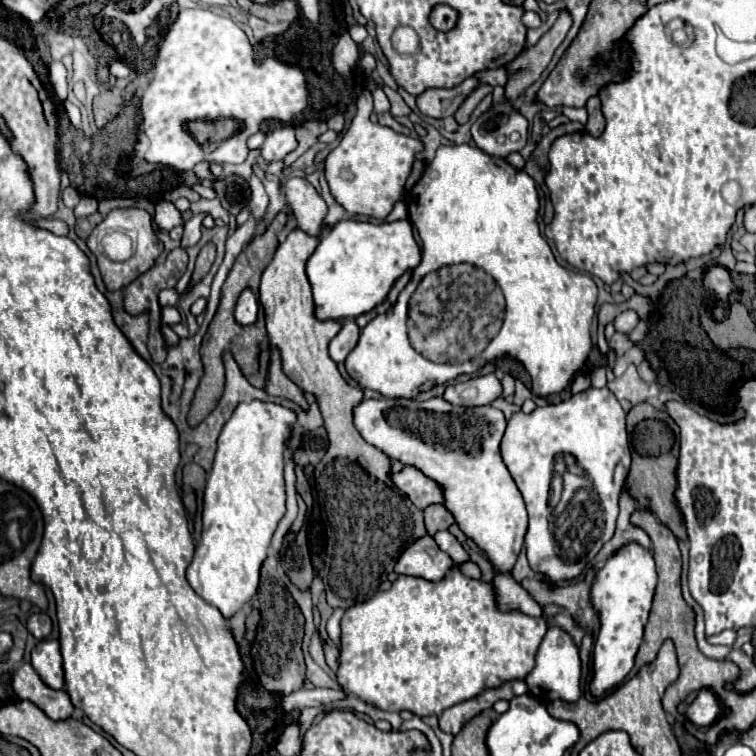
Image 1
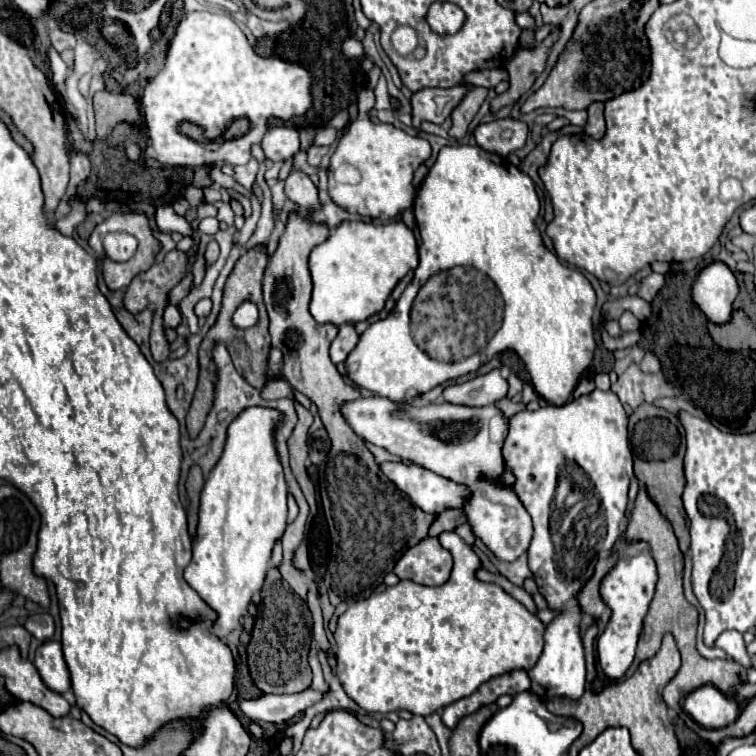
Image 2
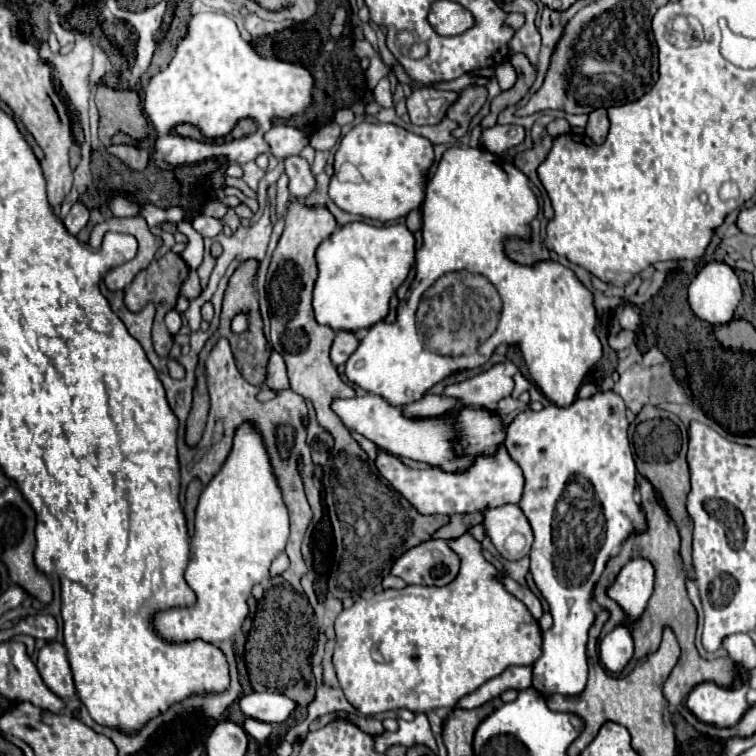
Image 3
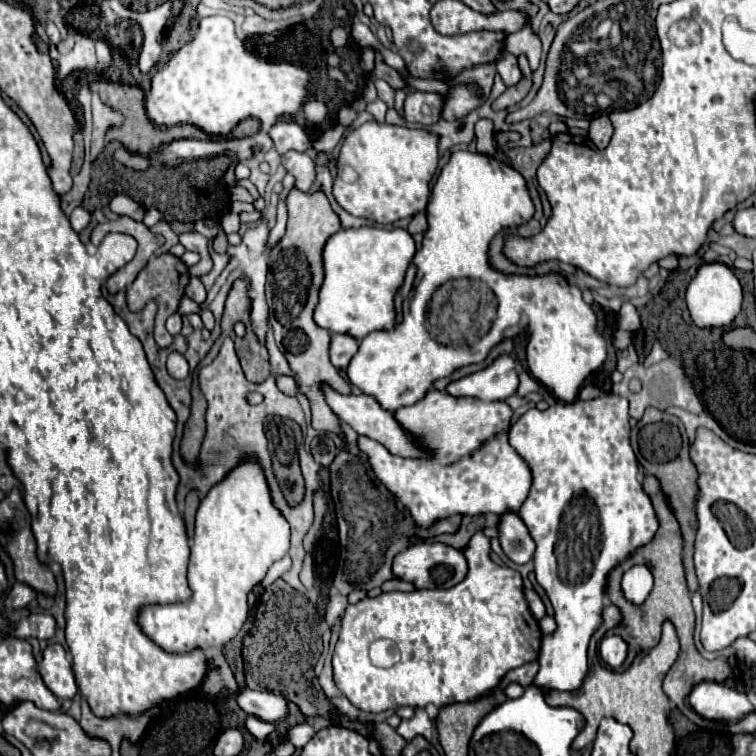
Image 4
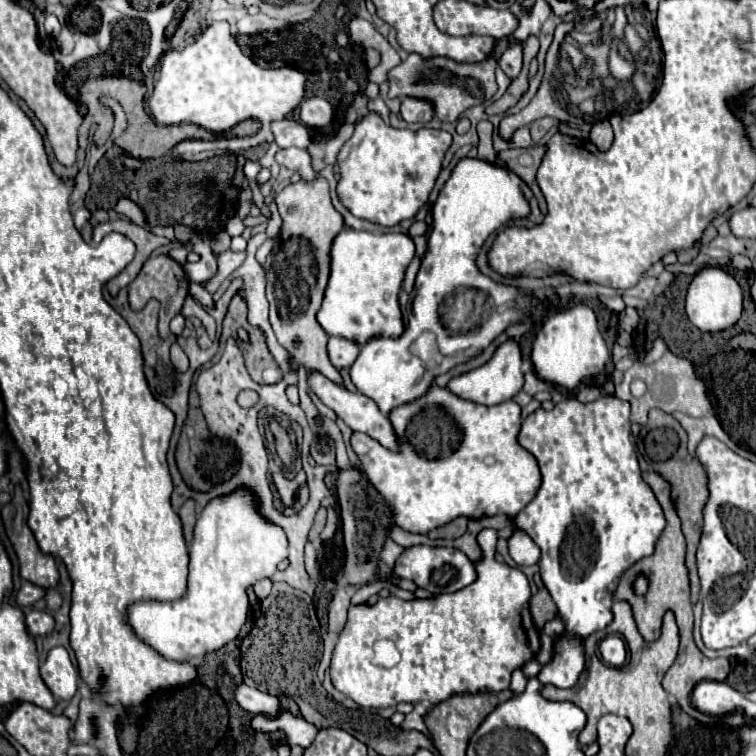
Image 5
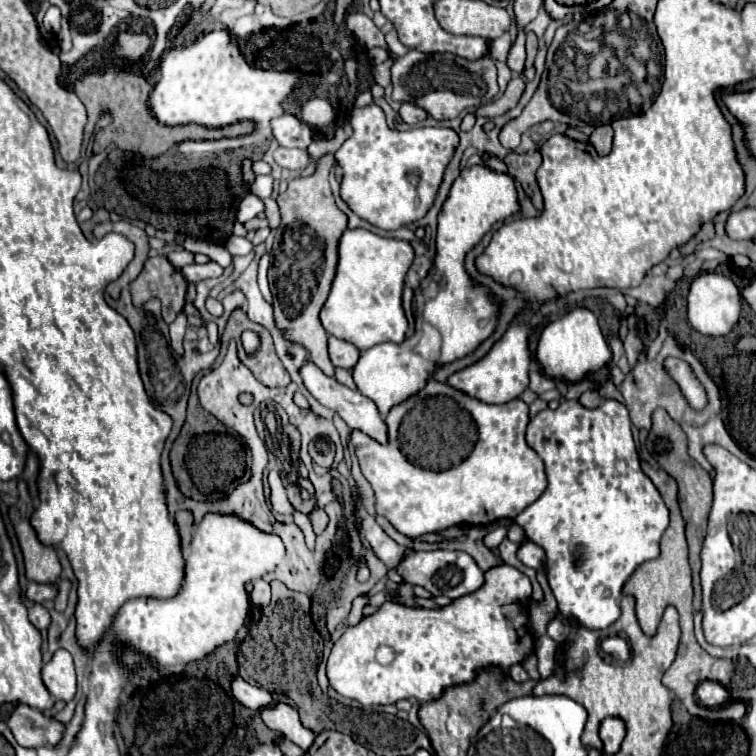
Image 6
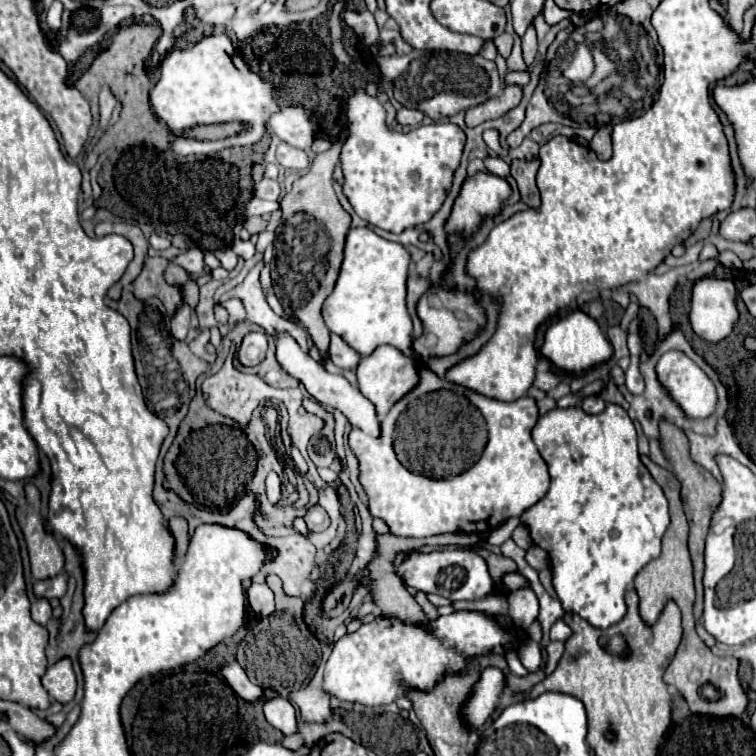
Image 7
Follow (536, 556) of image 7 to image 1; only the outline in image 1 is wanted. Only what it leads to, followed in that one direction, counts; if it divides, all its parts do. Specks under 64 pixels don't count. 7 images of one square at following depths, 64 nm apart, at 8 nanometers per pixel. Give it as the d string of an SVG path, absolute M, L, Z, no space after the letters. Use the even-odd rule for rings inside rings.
M430 398L424 402L418 400L362 400L354 408L354 426L360 432L360 436L382 450L392 460L402 462L404 466L414 466L416 470L424 472L424 476L432 478L442 488L444 508L454 516L460 530L476 542L476 546L488 556L494 578L492 578L492 590L496 592L496 606L502 612L524 612L526 616L540 618L542 606L530 596L528 590L524 590L512 576L512 568L516 564L516 558L524 546L524 534L528 526L524 500L520 496L520 490L516 488L516 482L508 474L502 458L500 458L500 440L506 428L506 418L500 410L492 406L478 406L478 408L464 408L464 406L452 406L444 398Z

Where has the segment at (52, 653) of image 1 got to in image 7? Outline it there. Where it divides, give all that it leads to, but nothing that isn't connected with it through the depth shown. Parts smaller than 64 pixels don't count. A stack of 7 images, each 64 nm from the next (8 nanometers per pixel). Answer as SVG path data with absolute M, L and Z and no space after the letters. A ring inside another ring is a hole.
M68 656L60 658L56 664L48 666L46 674L42 676L42 686L48 690L48 694L66 704L74 698L76 694L76 676L72 670L72 662Z

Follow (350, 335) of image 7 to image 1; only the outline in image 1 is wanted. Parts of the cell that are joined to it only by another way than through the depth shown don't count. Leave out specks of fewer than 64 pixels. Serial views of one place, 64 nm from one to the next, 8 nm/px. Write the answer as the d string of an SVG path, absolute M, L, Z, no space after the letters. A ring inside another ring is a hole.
M340 220L320 240L306 266L314 292L316 316L320 320L340 320L370 312L386 298L396 278L420 264L420 256L420 246L412 236L412 224L408 220L382 224Z

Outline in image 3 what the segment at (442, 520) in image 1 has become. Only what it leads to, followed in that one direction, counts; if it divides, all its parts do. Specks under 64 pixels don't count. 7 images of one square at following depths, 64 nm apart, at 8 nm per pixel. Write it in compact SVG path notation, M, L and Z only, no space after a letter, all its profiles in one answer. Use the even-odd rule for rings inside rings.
M452 514L448 524L444 524L442 528L438 528L434 532L436 538L442 538L442 540L448 540L448 538L458 538L462 534L466 534L466 530L474 524L480 524L482 518L476 516L476 514Z

